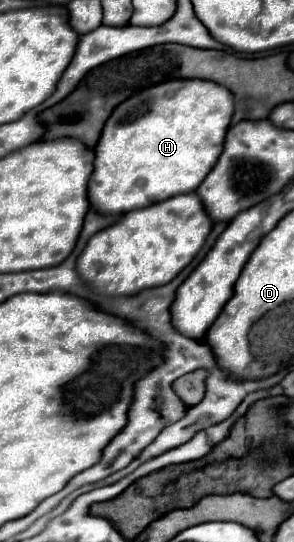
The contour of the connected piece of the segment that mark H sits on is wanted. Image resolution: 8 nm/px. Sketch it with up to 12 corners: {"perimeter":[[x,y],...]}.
{"perimeter":[[166,81],[120,103],[94,149],[92,209],[196,191],[232,93]]}

